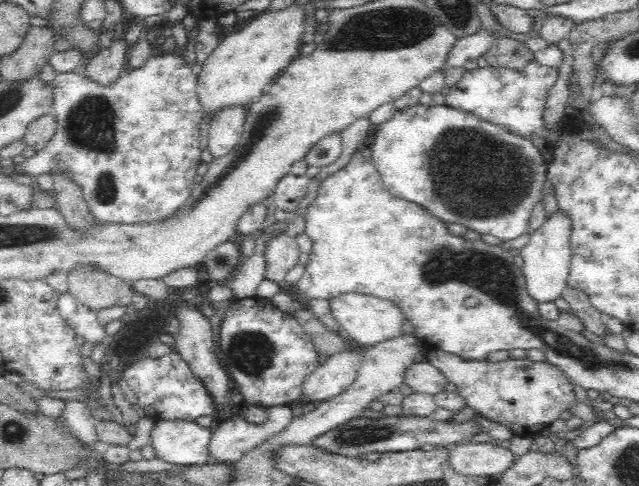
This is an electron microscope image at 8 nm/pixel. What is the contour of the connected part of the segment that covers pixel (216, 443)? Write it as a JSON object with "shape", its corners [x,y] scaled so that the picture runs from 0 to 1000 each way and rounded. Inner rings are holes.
{"shape":[[[457,833],[418,840],[416,864],[394,872],[382,860],[354,864],[340,874],[329,909],[335,951],[372,951],[385,932],[410,918],[460,864]]]}

